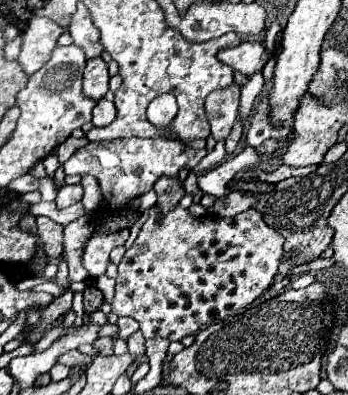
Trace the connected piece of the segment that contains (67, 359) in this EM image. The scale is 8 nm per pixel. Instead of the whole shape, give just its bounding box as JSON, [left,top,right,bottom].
[57,351,91,367]

